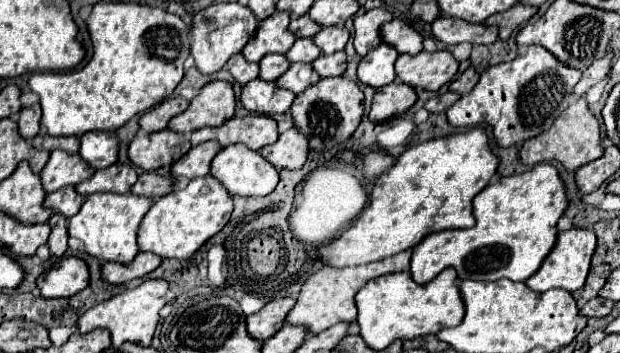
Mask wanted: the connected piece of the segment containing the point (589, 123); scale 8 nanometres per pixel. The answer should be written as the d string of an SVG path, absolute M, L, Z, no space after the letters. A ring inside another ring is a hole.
M580 97L554 121L554 125L548 131L544 131L542 135L538 135L534 139L528 139L522 145L518 159L522 165L536 165L542 161L560 161L566 167L566 171L576 171L584 163L600 159L600 155L602 155L600 125L594 119L594 115L588 111L586 99Z

